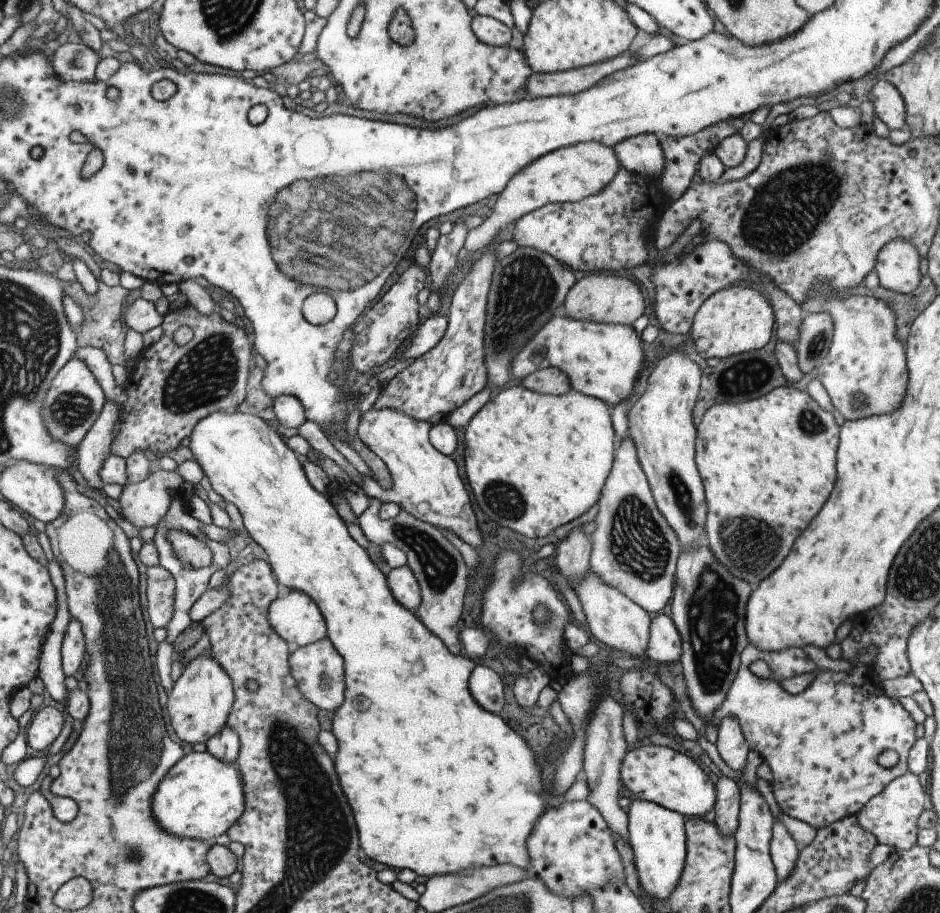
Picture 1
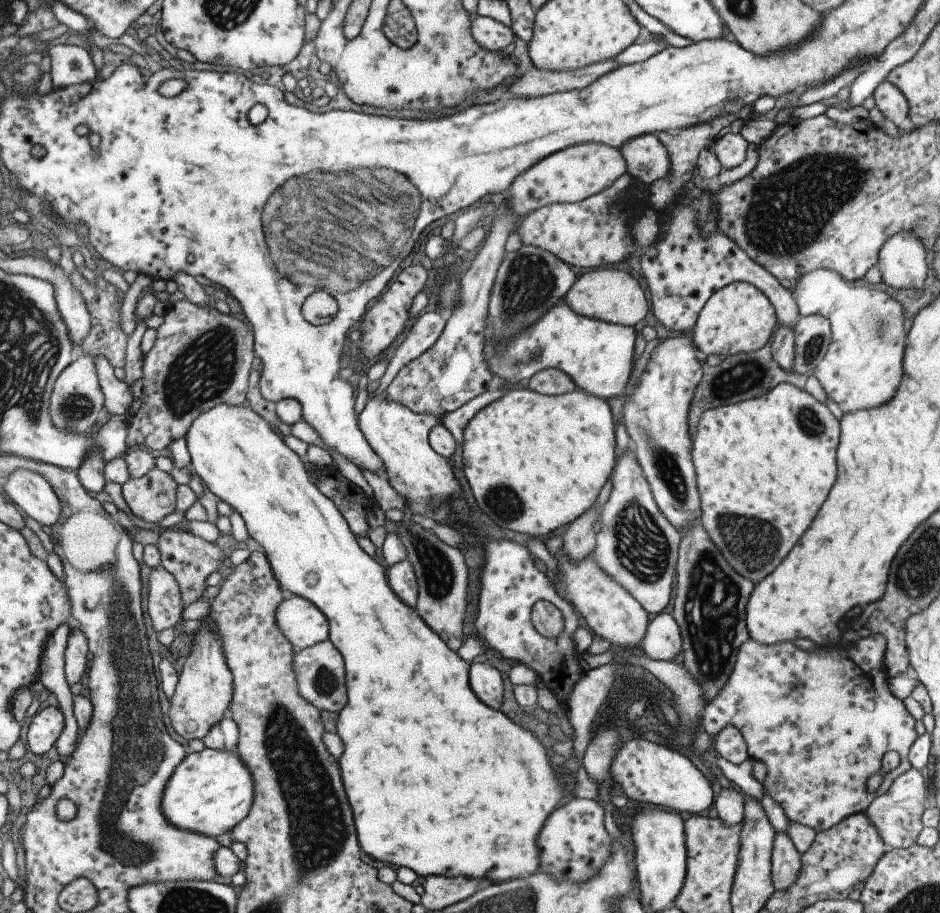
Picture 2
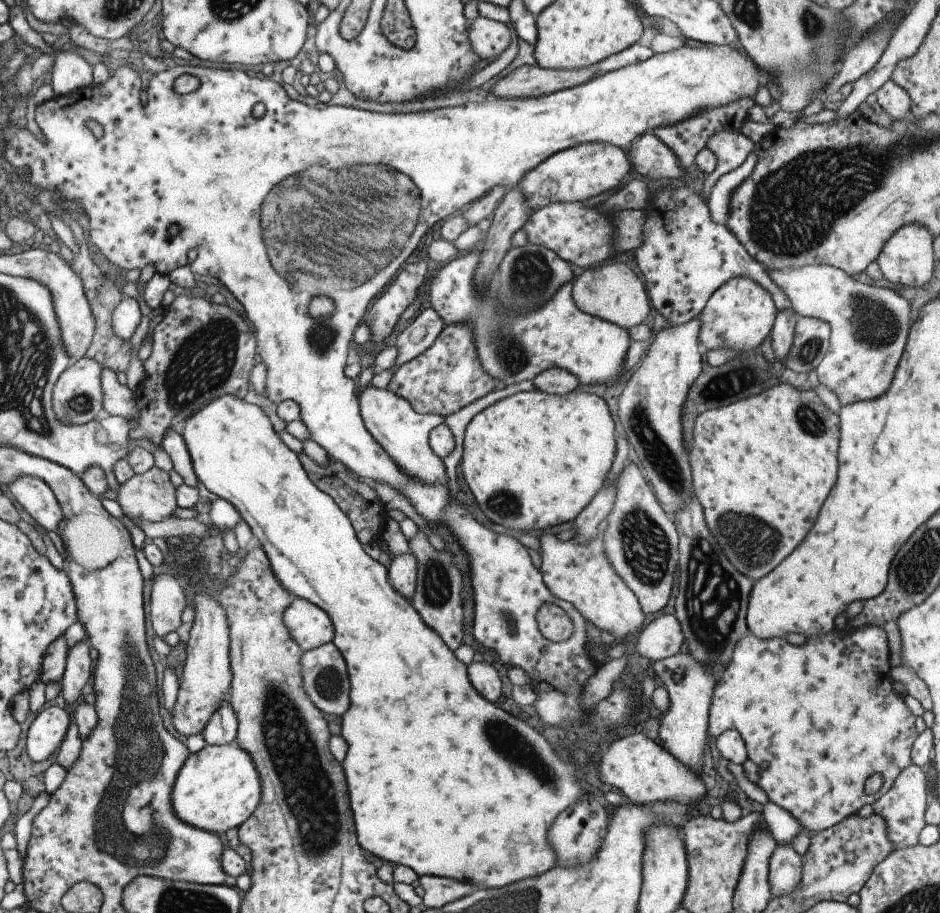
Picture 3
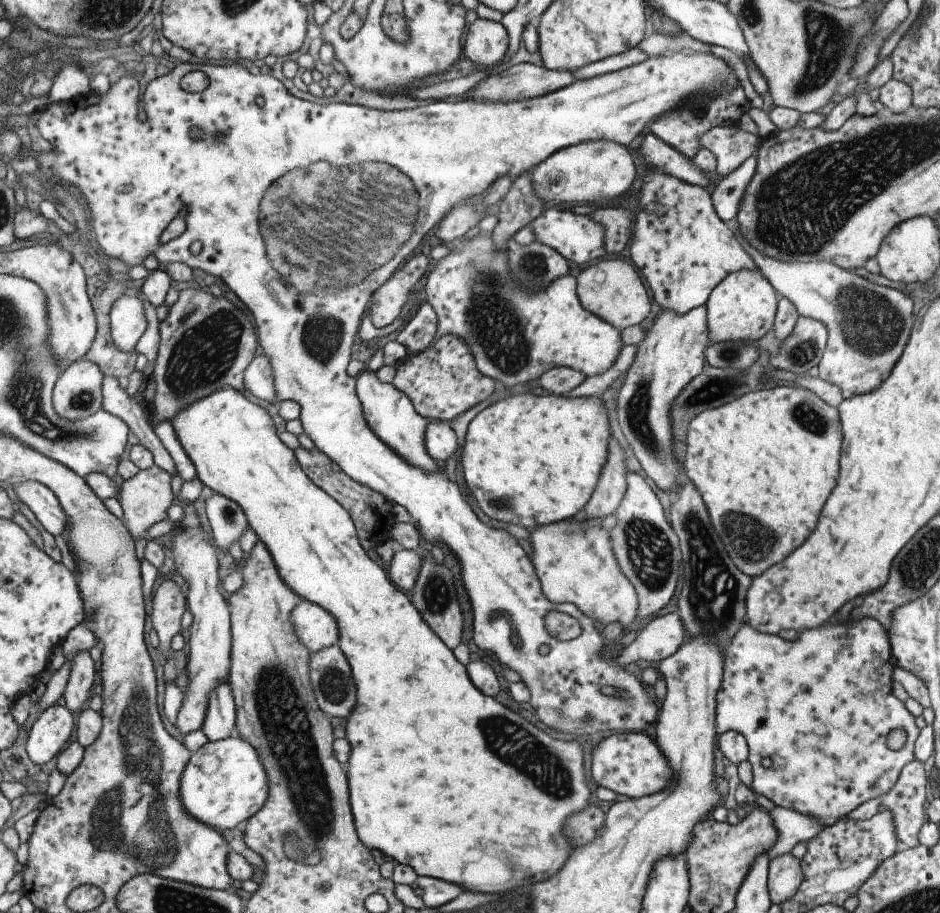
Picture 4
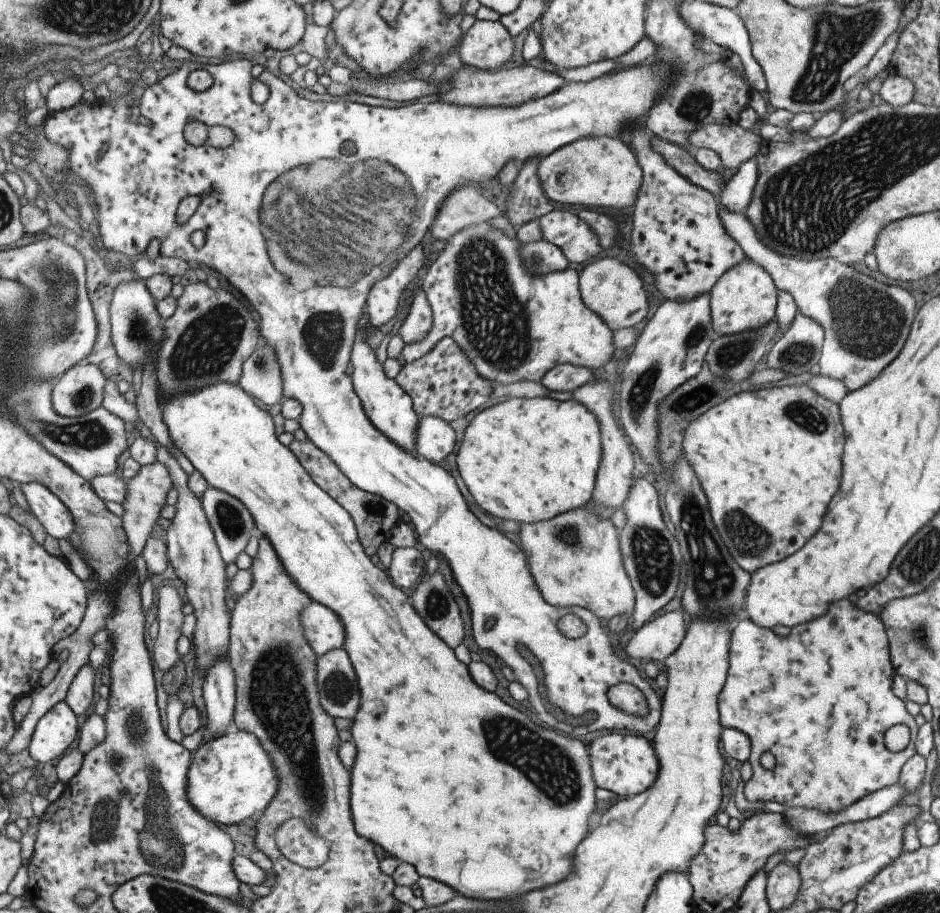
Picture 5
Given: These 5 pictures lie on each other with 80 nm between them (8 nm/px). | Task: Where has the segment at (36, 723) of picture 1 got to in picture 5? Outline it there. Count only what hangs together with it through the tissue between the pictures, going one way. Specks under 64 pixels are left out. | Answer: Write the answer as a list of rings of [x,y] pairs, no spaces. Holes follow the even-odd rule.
[[[65,701],[56,704],[37,724],[28,752],[37,762],[51,762],[65,754],[77,736],[77,718]]]

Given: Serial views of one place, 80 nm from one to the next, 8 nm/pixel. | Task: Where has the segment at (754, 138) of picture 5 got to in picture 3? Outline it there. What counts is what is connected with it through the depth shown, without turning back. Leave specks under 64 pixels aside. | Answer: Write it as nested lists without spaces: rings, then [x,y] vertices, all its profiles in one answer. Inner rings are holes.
[[[725,128],[711,135],[709,140],[706,140],[706,147],[713,152],[715,157],[715,168],[706,175],[701,189],[701,198],[708,206],[707,200],[709,200],[714,183],[721,175],[737,168],[754,150],[755,145],[749,137],[743,136],[739,131]]]

